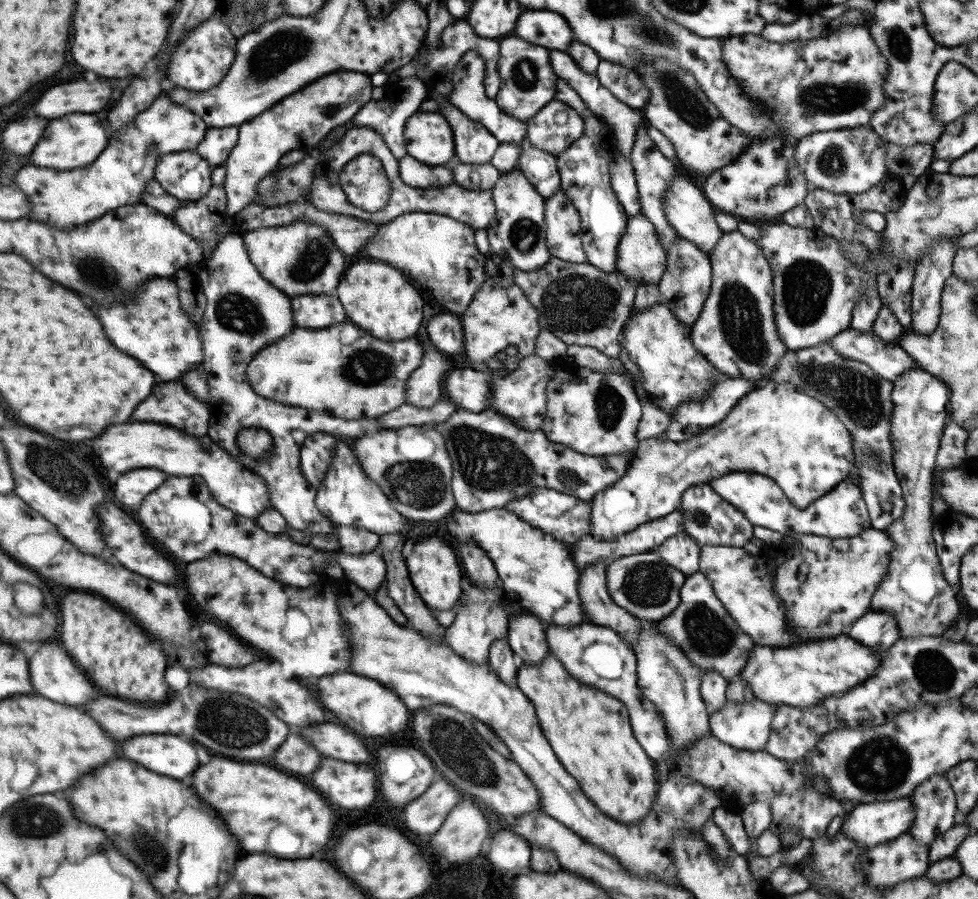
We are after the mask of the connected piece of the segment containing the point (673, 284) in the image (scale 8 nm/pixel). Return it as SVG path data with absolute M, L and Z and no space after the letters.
M680 236L670 244L666 260L666 267L658 284L658 289L664 293L660 297L660 304L667 305L677 320L689 328L699 316L703 301L710 289L710 260L706 252L699 250Z

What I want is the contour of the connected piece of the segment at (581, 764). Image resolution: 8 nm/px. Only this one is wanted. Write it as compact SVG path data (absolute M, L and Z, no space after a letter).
M548 652L539 664L519 662L516 687L531 702L538 726L547 739L550 749L563 768L575 778L583 794L602 811L605 816L624 825L637 824L650 812L656 796L656 770L641 745L633 736L629 721L629 710L616 698L569 676L562 664Z

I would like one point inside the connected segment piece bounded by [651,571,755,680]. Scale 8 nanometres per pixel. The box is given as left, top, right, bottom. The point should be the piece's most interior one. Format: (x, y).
(699, 625)

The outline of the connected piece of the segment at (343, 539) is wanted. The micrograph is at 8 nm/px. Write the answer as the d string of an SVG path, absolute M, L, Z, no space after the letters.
M332 524L339 543L339 551L343 554L367 554L377 550L379 535L362 528Z

